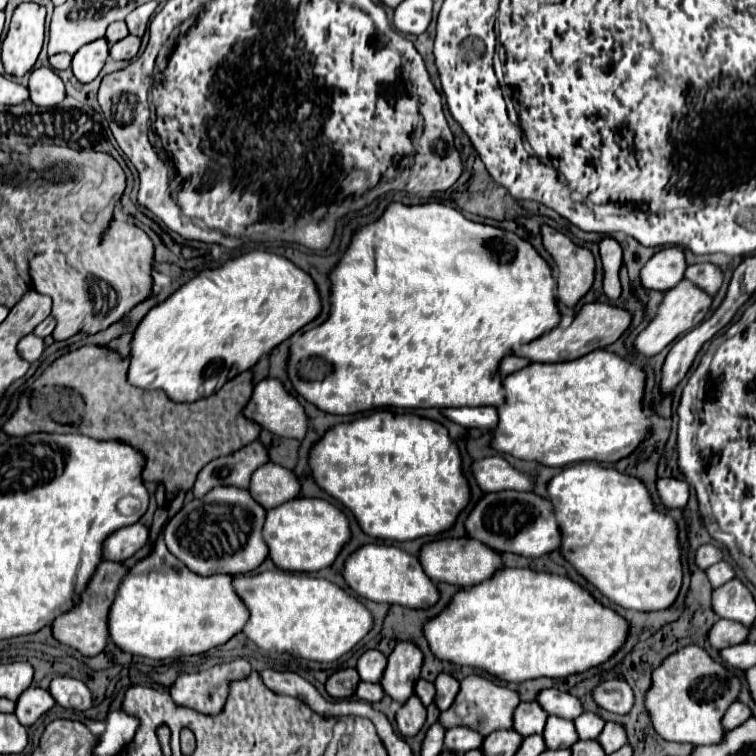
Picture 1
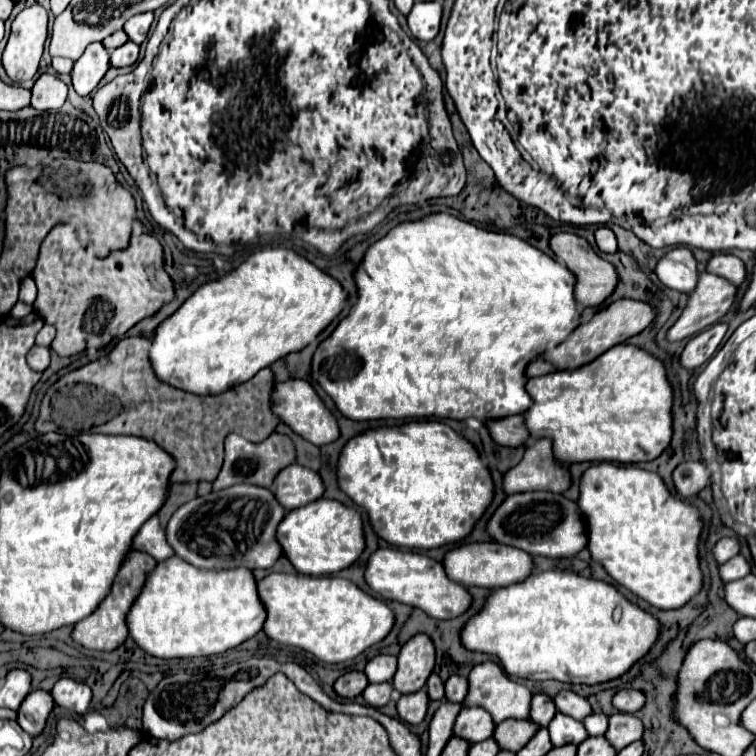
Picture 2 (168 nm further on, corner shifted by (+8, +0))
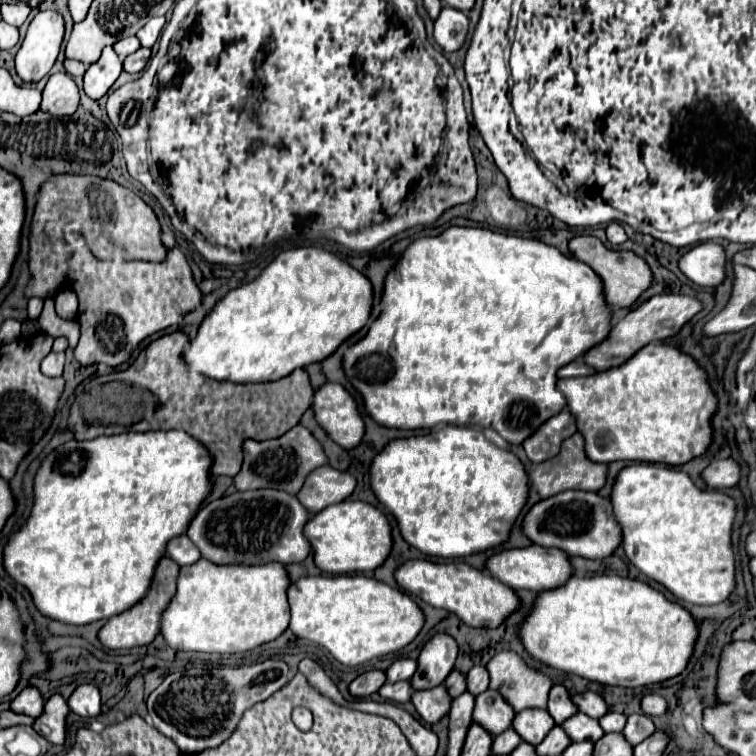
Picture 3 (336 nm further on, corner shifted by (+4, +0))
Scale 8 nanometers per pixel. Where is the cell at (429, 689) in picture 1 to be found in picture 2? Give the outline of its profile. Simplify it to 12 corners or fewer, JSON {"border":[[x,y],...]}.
{"border":[[431,673],[427,679],[427,695],[431,701],[443,699],[443,681]]}

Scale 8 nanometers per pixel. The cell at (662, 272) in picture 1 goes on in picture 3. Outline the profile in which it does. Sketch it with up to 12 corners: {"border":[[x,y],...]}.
{"border":[[713,241],[693,247],[681,271],[701,287],[723,283],[725,249]]}

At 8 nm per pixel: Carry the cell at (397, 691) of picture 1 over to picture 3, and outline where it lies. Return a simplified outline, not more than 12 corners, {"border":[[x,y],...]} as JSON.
{"border":[[435,635],[419,655],[413,689],[441,685],[457,661],[457,641]]}

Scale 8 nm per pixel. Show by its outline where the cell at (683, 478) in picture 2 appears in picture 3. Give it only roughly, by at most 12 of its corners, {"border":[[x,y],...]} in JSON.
{"border":[[735,459],[713,461],[703,479],[709,487],[727,489],[741,481]]}

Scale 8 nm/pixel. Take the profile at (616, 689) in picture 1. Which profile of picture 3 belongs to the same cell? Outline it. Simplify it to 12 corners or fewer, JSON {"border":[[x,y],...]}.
{"border":[[645,695],[643,713],[659,717],[667,711],[667,701],[659,695]]}

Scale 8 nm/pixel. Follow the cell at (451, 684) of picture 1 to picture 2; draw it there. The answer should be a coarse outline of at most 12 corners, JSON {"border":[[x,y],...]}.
{"border":[[451,675],[445,681],[445,699],[465,699],[465,677]]}

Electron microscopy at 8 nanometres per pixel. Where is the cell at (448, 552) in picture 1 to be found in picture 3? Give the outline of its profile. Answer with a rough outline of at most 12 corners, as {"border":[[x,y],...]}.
{"border":[[541,545],[487,561],[513,589],[557,589],[573,575],[571,557]]}

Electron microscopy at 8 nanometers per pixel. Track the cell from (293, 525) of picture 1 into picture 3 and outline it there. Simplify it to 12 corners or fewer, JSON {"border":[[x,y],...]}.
{"border":[[343,501],[305,527],[327,573],[365,573],[393,549],[385,513]]}

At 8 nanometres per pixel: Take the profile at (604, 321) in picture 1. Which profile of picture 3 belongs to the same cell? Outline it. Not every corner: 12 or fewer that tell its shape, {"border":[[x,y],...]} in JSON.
{"border":[[655,295],[583,355],[597,371],[675,337],[703,309],[697,297]]}

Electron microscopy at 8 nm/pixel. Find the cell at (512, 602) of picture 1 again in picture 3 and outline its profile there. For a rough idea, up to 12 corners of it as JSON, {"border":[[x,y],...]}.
{"border":[[571,577],[521,625],[553,669],[621,687],[689,665],[695,617],[645,581]]}

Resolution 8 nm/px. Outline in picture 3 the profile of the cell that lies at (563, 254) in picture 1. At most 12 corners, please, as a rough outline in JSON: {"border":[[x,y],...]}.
{"border":[[597,237],[569,249],[597,269],[609,307],[631,307],[653,281],[633,251],[607,249]]}

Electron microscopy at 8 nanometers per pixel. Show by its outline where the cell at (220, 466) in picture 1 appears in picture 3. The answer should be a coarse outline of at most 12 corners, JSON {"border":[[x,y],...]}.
{"border":[[303,425],[245,441],[239,491],[297,495],[327,455]]}

